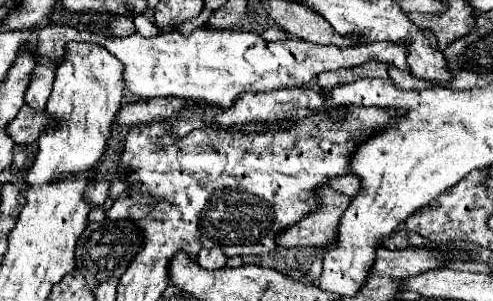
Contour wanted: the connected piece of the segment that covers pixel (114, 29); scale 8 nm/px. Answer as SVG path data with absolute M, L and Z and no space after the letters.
M118 16L118 18L110 24L110 32L112 32L114 36L130 36L130 34L134 34L134 22L132 22L132 18Z

